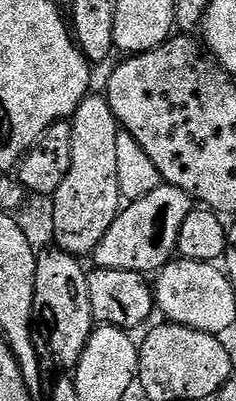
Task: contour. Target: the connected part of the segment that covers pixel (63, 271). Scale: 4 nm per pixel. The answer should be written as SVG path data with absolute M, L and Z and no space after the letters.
M63 250L41 251L35 265L35 293L33 294L33 321L40 342L49 346L53 359L61 367L76 368L79 357L95 329L89 276L81 268L82 260Z

